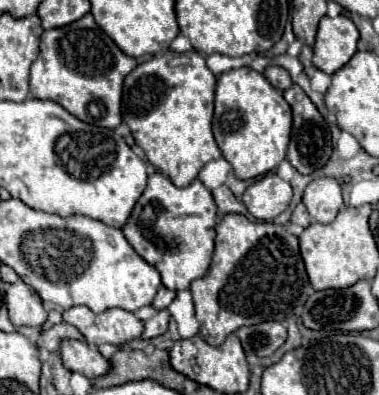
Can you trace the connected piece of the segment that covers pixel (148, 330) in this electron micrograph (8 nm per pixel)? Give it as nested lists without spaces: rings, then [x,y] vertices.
[[[157,311],[149,321],[145,321],[145,331],[143,331],[143,339],[153,339],[159,337],[167,331],[167,323],[169,323],[169,311]]]

